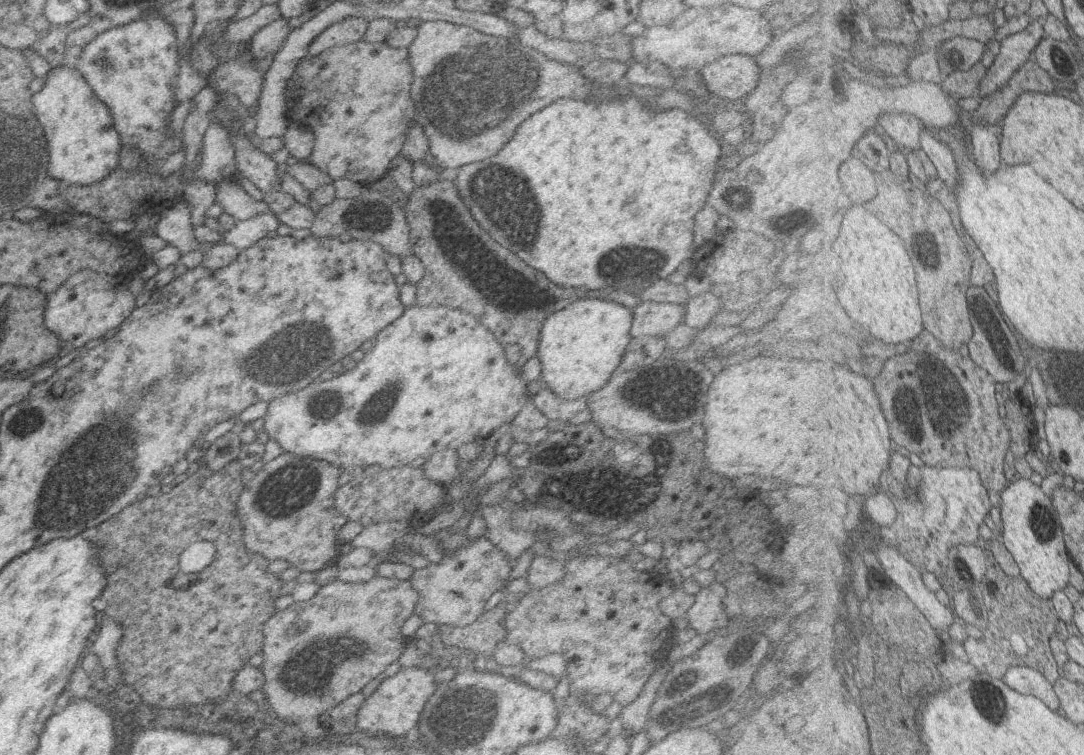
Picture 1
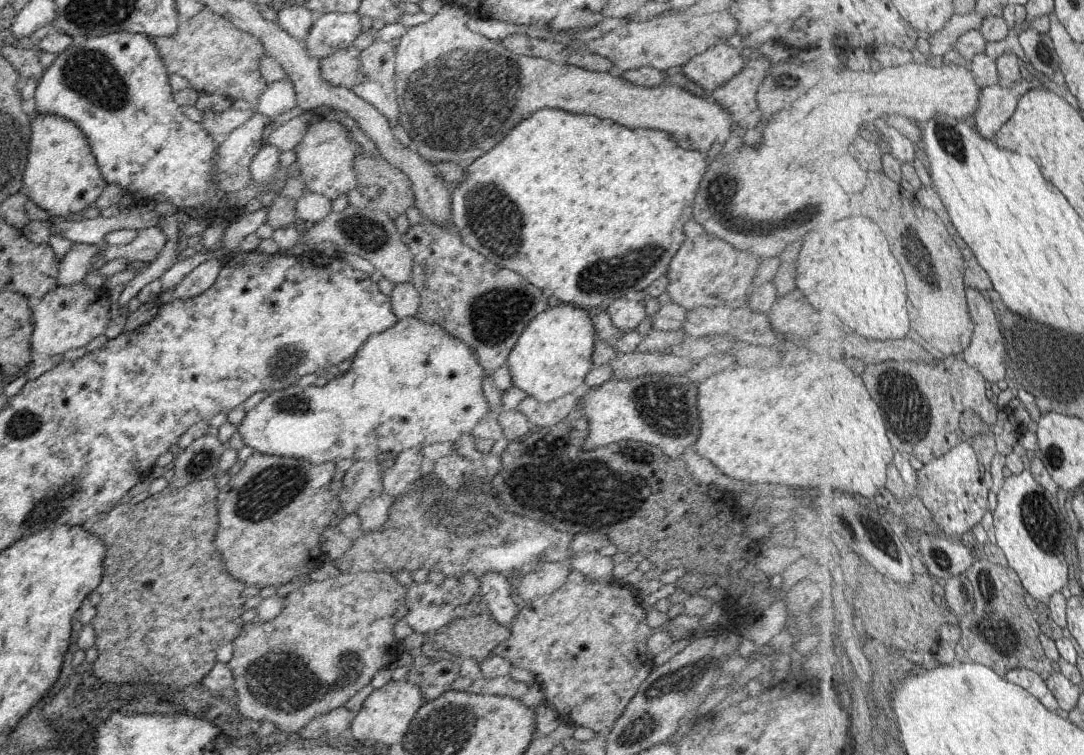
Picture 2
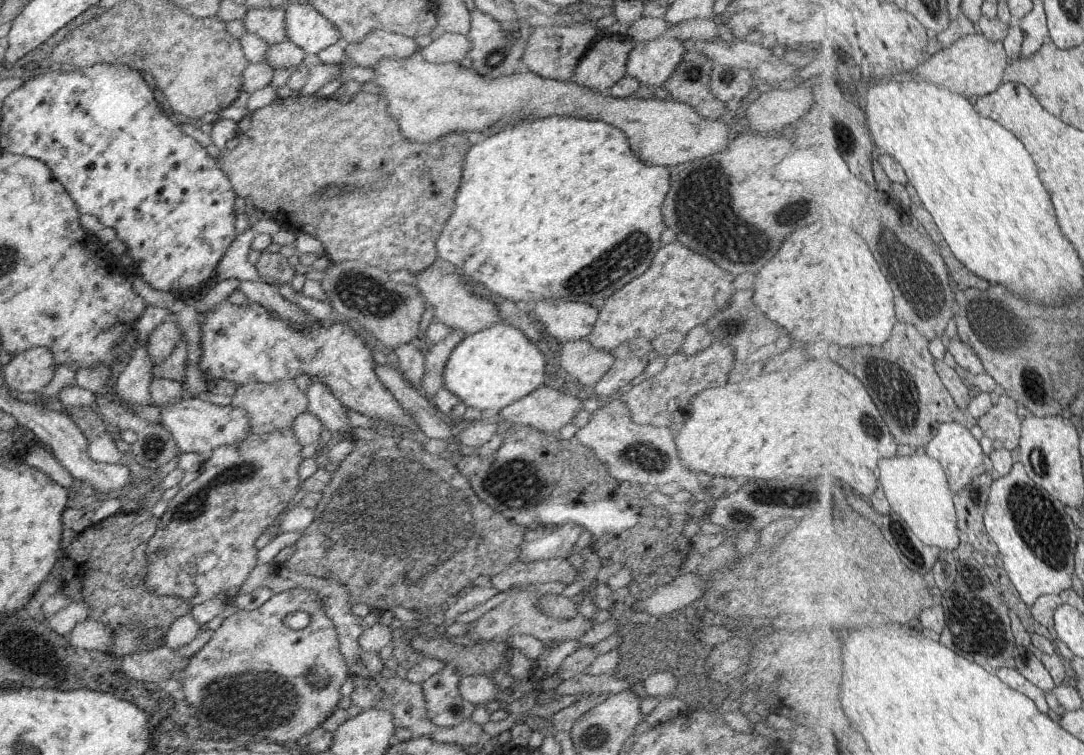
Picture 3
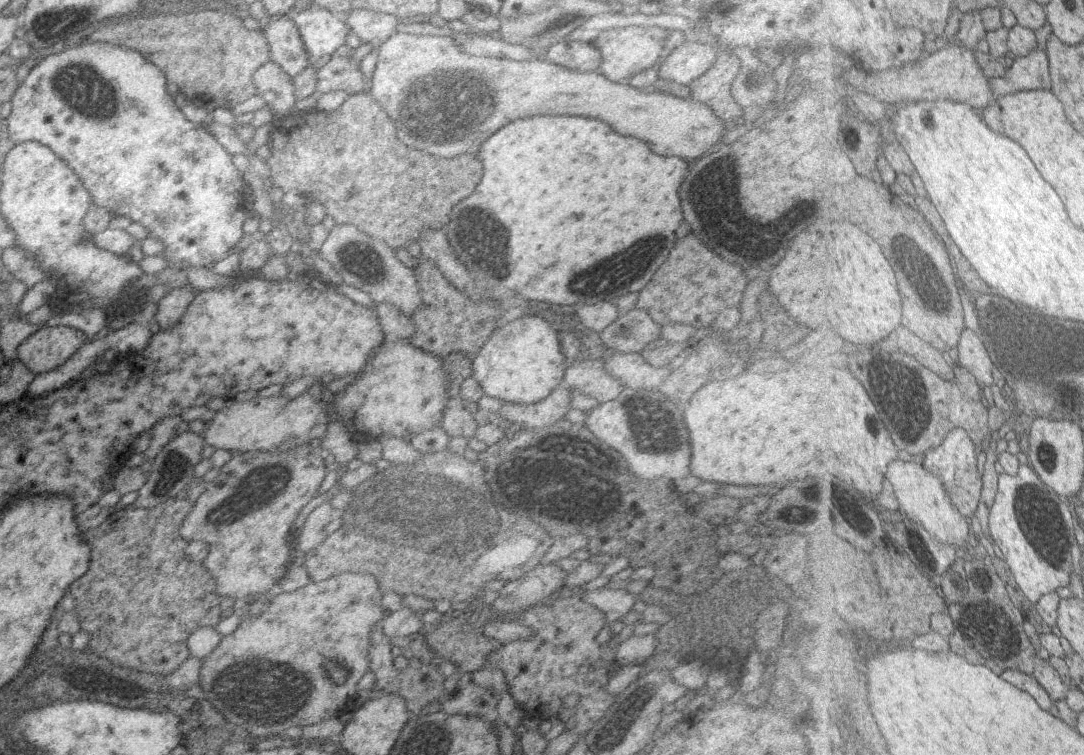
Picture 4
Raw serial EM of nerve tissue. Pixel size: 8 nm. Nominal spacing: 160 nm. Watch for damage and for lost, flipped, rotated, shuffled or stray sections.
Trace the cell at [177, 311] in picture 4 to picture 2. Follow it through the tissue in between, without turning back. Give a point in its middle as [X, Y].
[201, 279]

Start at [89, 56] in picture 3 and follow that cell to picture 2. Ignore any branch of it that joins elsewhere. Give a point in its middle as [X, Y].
[215, 57]

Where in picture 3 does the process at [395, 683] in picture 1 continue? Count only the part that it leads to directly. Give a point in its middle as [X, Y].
[359, 743]

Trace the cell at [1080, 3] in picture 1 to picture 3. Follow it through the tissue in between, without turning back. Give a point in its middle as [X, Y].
[1065, 32]

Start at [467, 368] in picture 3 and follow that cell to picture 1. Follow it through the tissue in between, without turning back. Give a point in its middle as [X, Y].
[580, 348]

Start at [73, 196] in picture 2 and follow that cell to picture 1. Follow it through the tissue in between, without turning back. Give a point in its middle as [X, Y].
[82, 148]

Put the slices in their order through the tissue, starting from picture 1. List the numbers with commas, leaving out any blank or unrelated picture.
1, 2, 4, 3

